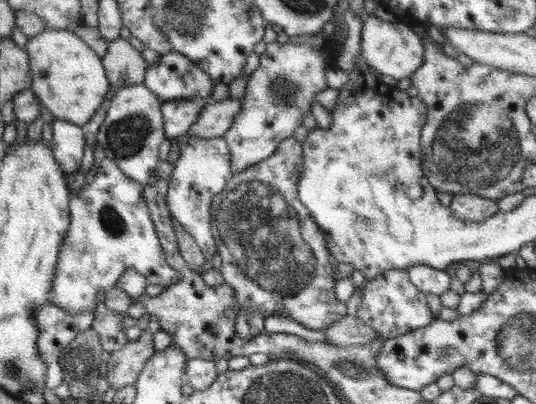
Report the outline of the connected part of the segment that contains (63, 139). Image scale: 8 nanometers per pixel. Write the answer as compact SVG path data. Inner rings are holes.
M55 119L53 128L53 156L61 171L67 175L75 174L82 164L86 140L84 128L70 122Z

